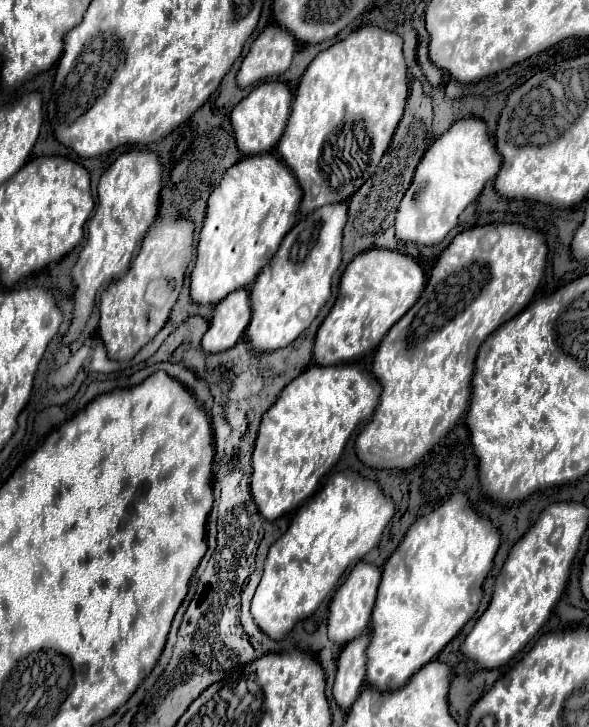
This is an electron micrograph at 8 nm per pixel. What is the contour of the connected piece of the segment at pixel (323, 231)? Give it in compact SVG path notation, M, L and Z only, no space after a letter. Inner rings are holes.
M334 202L308 214L284 236L274 258L262 268L250 290L252 320L246 330L246 340L256 354L288 346L312 324L320 308L328 302L332 274L338 270L342 258L340 246L346 220L346 202Z

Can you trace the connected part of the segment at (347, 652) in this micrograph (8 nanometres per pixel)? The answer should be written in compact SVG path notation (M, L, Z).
M362 634L360 638L354 638L348 642L338 658L338 670L334 680L334 698L342 710L348 710L356 696L360 694L360 688L366 680L366 664L368 664L368 650L370 634Z

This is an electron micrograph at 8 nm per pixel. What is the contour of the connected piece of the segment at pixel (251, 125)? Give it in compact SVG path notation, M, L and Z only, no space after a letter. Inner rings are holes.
M264 82L256 86L242 102L236 104L236 108L230 114L230 122L234 126L234 136L240 152L246 156L272 152L284 132L290 108L292 108L292 92L284 82Z

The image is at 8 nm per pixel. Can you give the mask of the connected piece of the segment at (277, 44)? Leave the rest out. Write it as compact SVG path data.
M268 26L250 46L236 76L238 86L246 88L258 80L282 74L290 68L296 40L280 26Z

